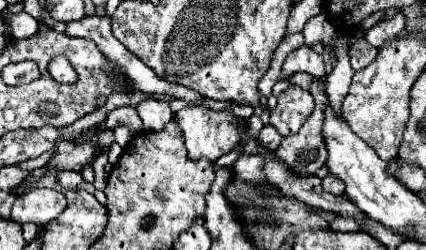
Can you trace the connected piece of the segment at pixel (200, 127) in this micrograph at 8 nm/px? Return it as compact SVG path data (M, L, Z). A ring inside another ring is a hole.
M186 107L176 113L176 123L182 127L188 155L194 159L206 157L210 161L216 161L218 157L232 151L242 139L240 117L236 117L230 111L212 111L206 107Z

